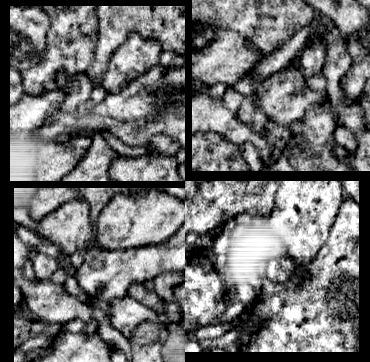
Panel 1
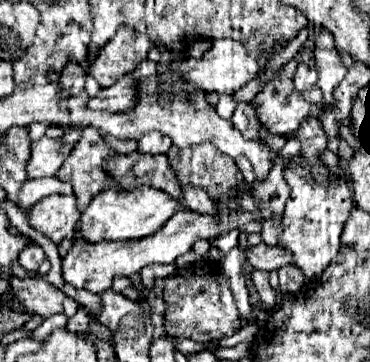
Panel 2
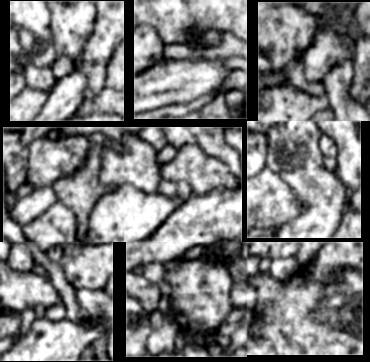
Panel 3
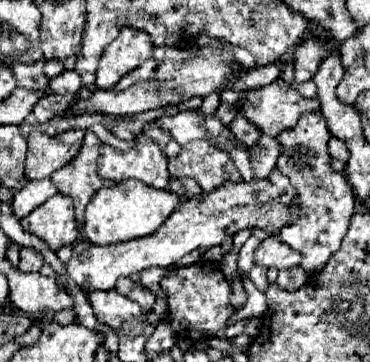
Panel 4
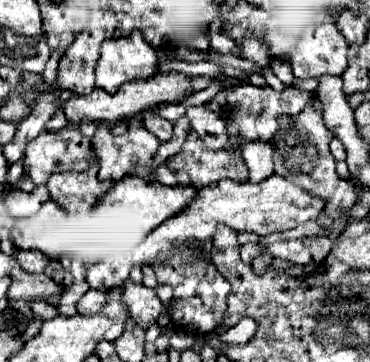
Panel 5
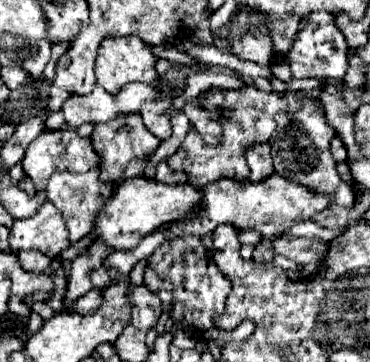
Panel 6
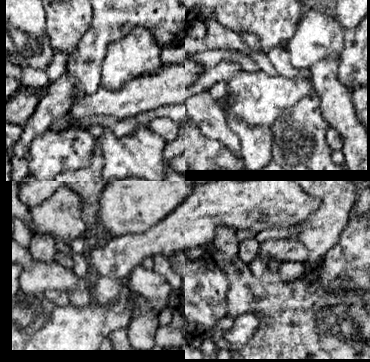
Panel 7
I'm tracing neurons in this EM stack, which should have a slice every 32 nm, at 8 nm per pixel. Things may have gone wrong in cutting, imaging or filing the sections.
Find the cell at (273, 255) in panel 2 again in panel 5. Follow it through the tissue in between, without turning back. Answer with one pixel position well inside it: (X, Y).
(294, 251)

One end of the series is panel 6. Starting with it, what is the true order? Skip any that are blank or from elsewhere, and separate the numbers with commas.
6, 5, 7, 3, 4, 1, 2

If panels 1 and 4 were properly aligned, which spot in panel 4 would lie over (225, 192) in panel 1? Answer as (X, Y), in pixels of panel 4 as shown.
(236, 203)

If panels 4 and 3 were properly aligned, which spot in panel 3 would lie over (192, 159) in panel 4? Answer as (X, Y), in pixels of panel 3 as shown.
(187, 165)

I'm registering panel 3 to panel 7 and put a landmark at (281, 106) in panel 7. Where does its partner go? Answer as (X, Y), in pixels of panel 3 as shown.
(295, 119)

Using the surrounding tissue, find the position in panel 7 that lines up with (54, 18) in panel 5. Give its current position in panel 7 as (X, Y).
(59, 17)

